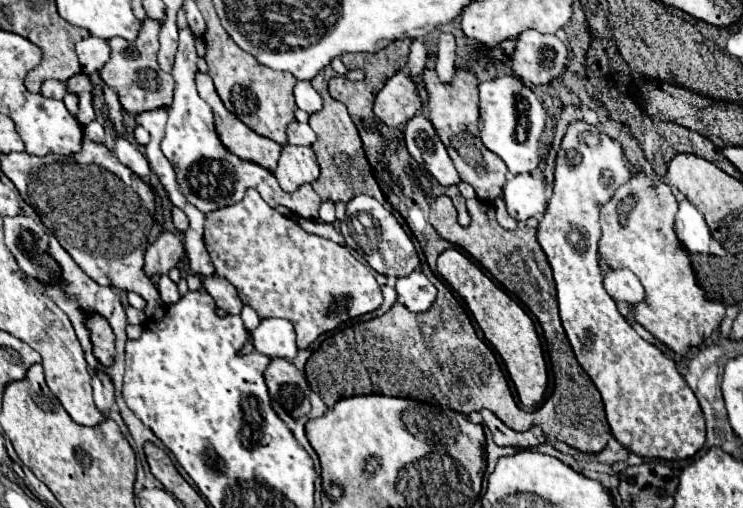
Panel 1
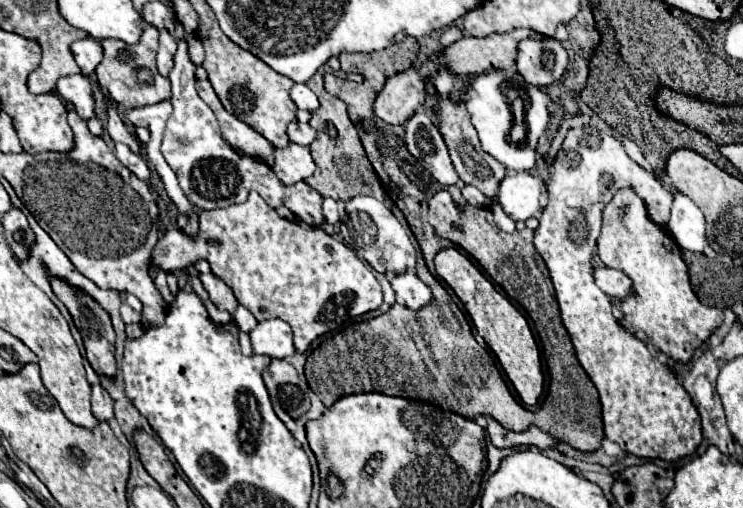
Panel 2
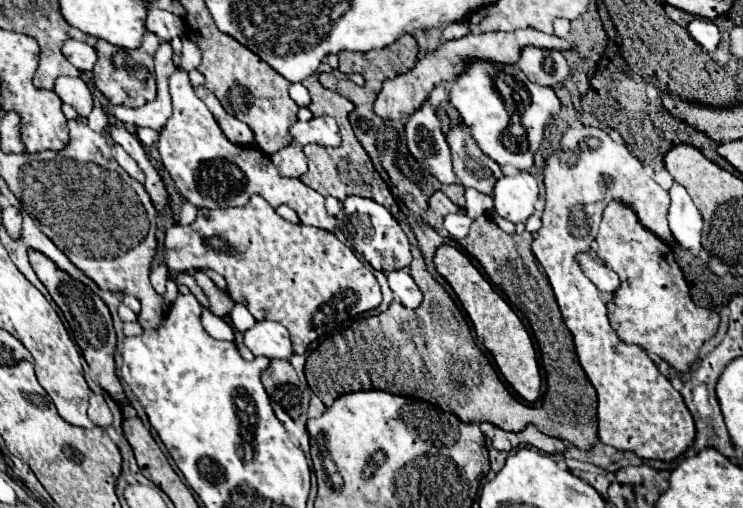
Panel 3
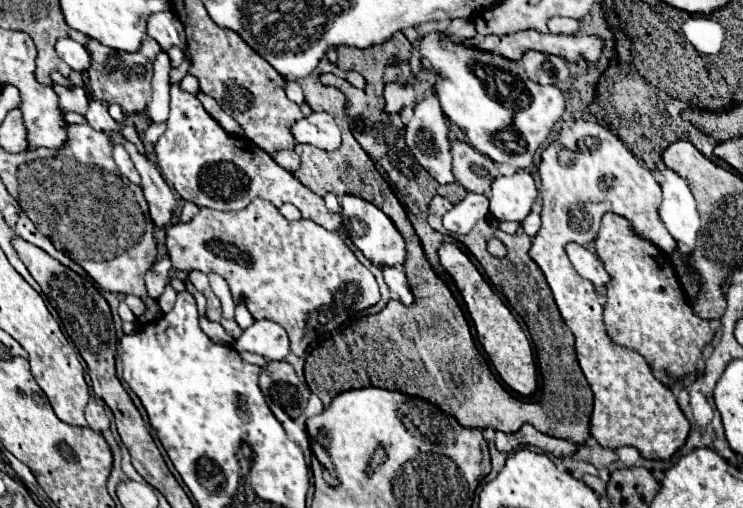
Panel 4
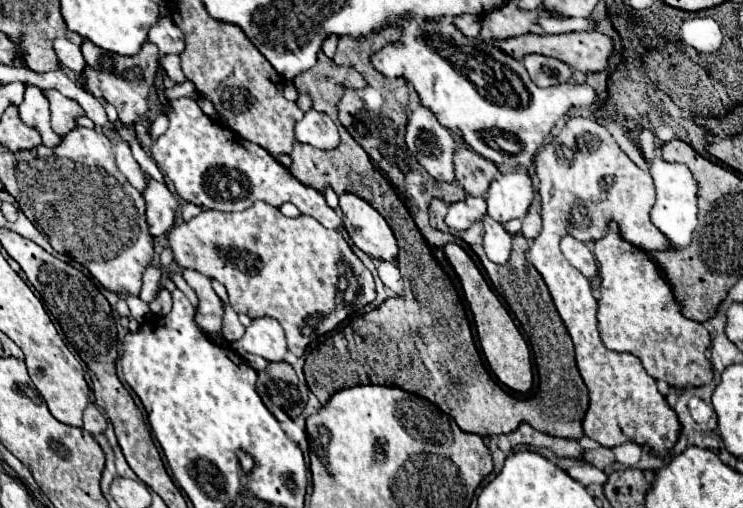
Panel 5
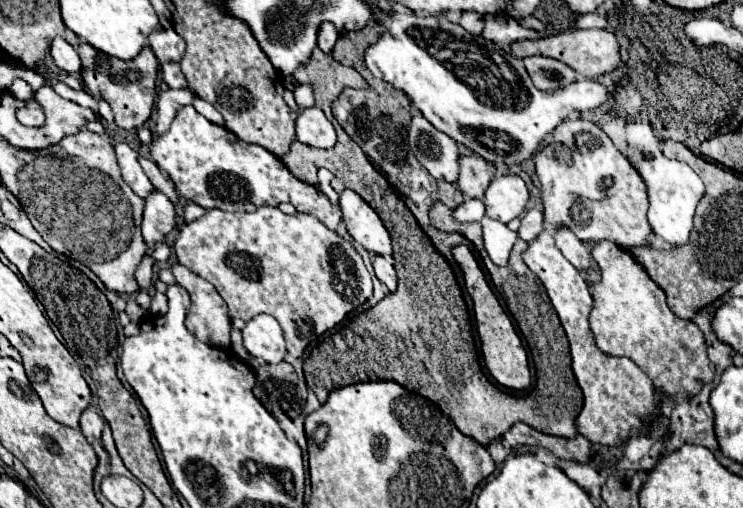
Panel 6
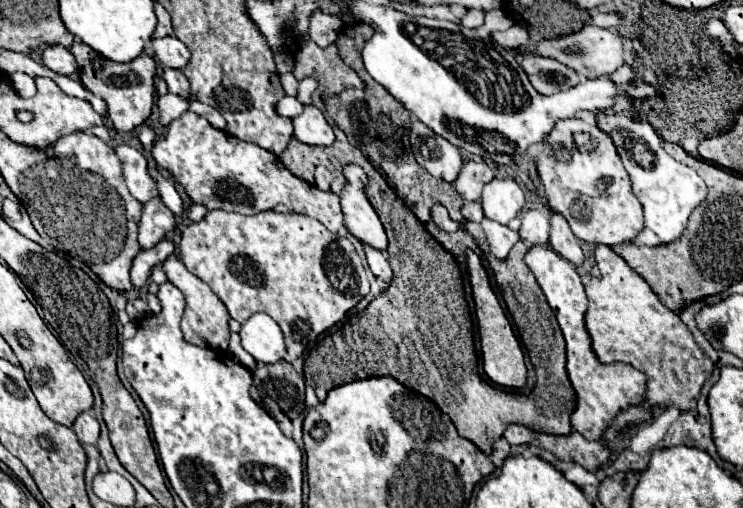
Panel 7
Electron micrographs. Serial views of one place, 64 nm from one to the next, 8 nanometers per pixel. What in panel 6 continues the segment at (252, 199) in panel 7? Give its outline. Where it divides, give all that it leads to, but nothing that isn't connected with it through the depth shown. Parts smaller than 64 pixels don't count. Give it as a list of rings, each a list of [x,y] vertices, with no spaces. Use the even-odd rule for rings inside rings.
[[[192,104],[178,110],[170,130],[152,142],[150,154],[158,168],[166,170],[176,190],[186,200],[196,202],[202,208],[254,212],[258,206],[290,202],[298,212],[316,216],[330,230],[336,230],[342,220],[340,208],[332,206],[318,188],[294,178],[278,156],[258,144],[240,140],[224,126],[212,124],[208,118],[200,116]]]

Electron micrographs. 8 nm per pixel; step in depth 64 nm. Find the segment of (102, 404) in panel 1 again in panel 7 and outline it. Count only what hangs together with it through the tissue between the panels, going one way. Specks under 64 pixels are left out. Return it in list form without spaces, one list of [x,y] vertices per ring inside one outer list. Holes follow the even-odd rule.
[[[86,410],[76,418],[72,430],[78,434],[82,444],[96,444],[98,436],[100,436],[100,422],[96,420],[96,416],[90,410]]]

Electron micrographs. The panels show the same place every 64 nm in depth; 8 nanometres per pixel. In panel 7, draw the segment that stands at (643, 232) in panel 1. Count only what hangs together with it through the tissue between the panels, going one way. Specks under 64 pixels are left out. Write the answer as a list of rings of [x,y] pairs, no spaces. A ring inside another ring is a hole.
[[[598,244],[594,256],[600,268],[600,278],[590,278],[584,284],[588,294],[586,328],[592,338],[592,348],[600,362],[622,360],[650,376],[644,404],[622,412],[612,426],[622,430],[628,424],[648,420],[652,404],[694,410],[702,384],[712,376],[712,360],[696,344],[692,332],[678,314],[660,304],[660,298],[648,288],[648,282],[642,276],[636,276],[622,256],[616,256],[606,244]]]

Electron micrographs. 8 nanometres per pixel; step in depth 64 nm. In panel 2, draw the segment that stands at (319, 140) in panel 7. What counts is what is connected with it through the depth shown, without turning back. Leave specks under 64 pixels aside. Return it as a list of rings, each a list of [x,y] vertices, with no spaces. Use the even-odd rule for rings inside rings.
[[[292,122],[292,124],[288,126],[288,138],[290,138],[290,142],[294,142],[294,144],[310,146],[310,144],[316,140],[316,130],[310,128],[308,124]]]

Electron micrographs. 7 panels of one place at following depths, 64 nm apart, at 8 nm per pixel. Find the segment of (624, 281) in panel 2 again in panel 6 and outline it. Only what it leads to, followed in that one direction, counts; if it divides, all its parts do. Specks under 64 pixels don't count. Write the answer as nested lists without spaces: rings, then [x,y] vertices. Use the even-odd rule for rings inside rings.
[[[560,228],[556,234],[556,246],[564,254],[568,262],[572,262],[578,270],[588,270],[592,256],[582,240],[578,240],[568,228]]]

